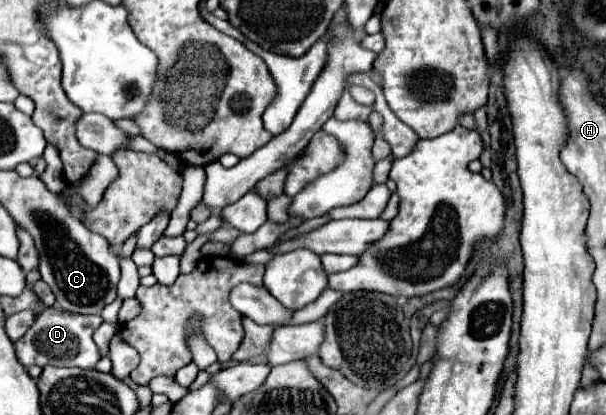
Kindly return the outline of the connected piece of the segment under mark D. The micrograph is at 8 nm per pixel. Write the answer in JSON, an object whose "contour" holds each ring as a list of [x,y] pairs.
{"contour":[[[47,307],[39,319],[29,327],[29,331],[17,341],[17,359],[29,365],[57,365],[57,367],[79,367],[79,369],[93,369],[95,363],[101,359],[99,349],[93,341],[93,331],[103,323],[101,315],[75,315],[55,307]]]}

